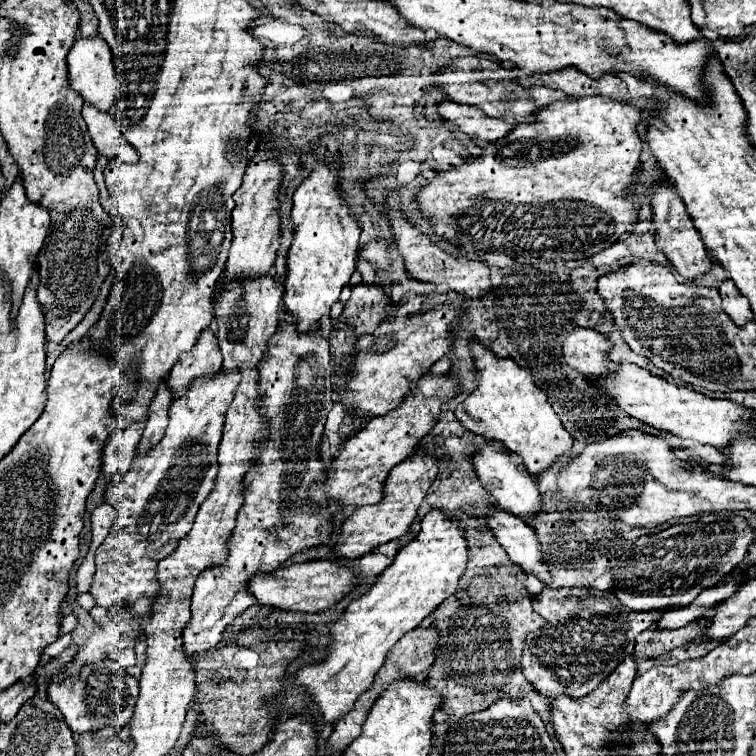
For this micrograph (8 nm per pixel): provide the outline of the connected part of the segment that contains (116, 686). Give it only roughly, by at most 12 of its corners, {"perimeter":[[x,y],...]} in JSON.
{"perimeter":[[109,658],[49,700],[77,736],[131,720],[137,680]]}

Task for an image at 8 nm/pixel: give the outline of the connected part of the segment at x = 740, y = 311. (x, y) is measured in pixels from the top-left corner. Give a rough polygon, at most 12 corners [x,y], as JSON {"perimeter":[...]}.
{"perimeter":[[731,280],[719,286],[723,310],[745,324],[753,318],[749,300]]}

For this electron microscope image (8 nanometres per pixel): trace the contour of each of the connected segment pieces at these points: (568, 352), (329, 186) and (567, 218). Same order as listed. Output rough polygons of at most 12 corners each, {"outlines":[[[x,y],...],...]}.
{"outlines":[[[591,328],[563,342],[571,368],[595,380],[609,370],[611,344]],[[317,166],[293,194],[283,304],[313,332],[357,264],[359,224]],[[553,102],[415,190],[433,234],[533,262],[637,220],[639,110]]]}

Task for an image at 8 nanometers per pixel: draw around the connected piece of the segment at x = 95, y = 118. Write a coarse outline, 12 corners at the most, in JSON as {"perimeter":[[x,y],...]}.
{"perimeter":[[83,104],[83,120],[99,154],[139,162],[109,114]]}

